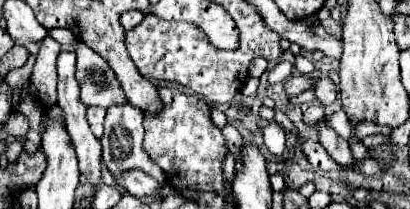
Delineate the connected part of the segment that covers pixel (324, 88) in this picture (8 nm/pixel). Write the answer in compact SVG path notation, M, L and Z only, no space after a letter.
M319 78L317 86L315 86L315 94L317 94L317 100L327 106L327 104L333 104L335 98L337 98L337 86L333 84L333 80L329 78Z

